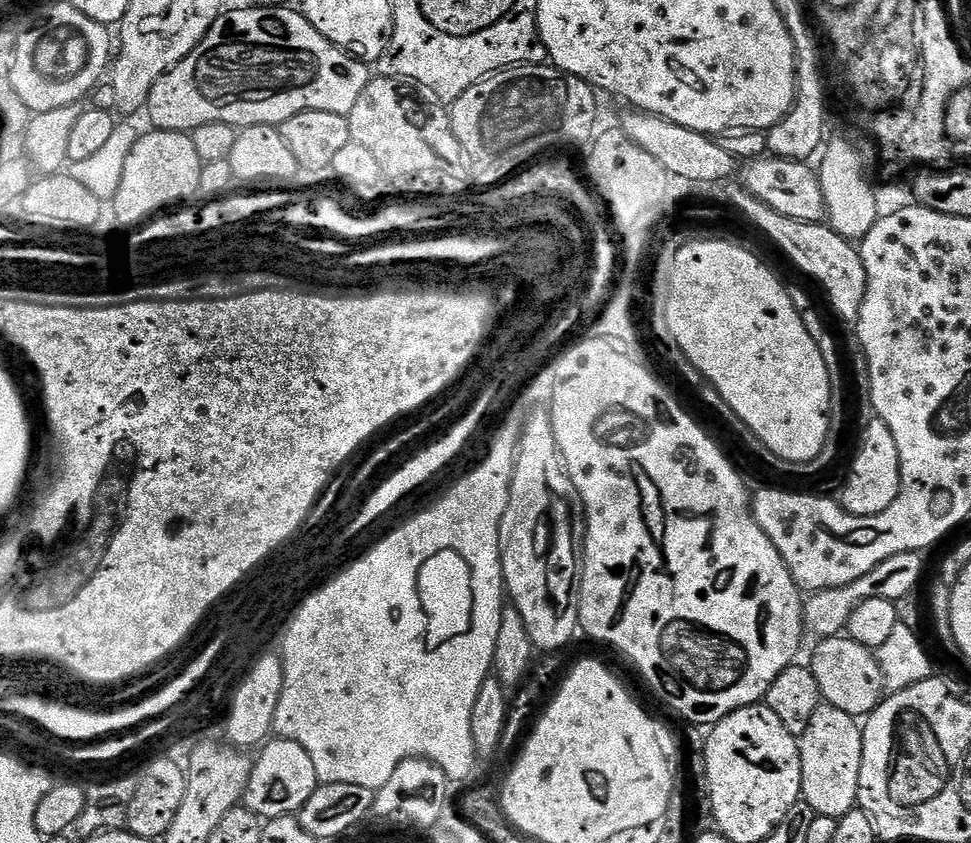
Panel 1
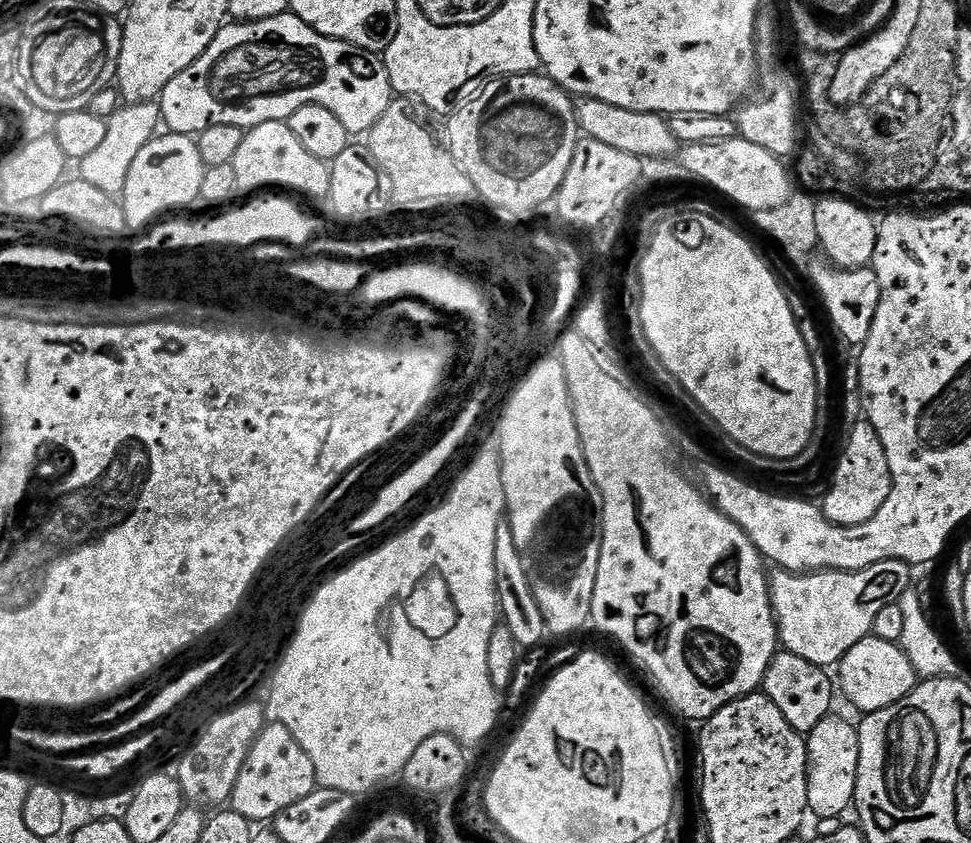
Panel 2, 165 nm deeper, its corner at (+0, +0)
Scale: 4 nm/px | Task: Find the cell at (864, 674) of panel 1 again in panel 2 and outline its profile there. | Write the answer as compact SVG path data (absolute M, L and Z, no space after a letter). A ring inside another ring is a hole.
M867 636L866 638L862 638L862 642L858 642L858 646L850 646L850 650L847 654L842 657L838 665L838 671L840 671L840 680L838 676L838 688L844 691L844 696L849 700L850 703L853 704L854 707L860 711L860 714L867 714L869 712L877 712L878 710L886 710L890 706L894 706L898 702L902 702L902 698L906 698L909 696L912 691L916 689L916 685L918 683L918 677L916 671L914 670L914 666L910 662L910 658L907 654L904 653L904 649L900 647L899 644L895 644L894 642L882 642L882 638L878 638L877 636Z

